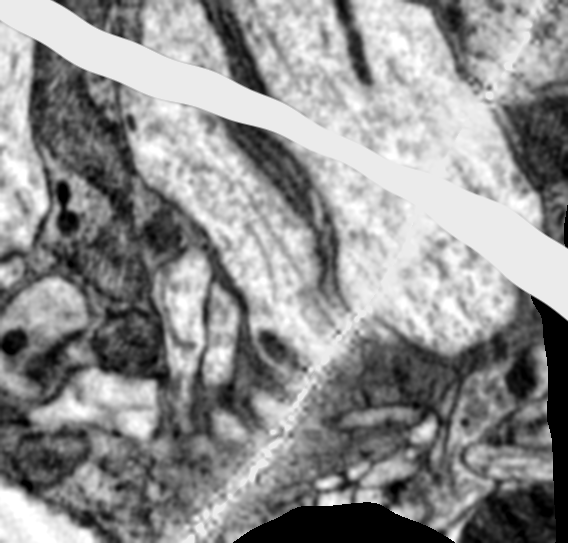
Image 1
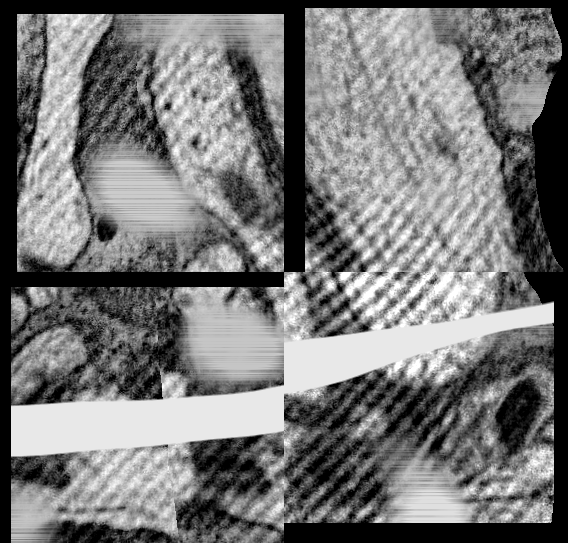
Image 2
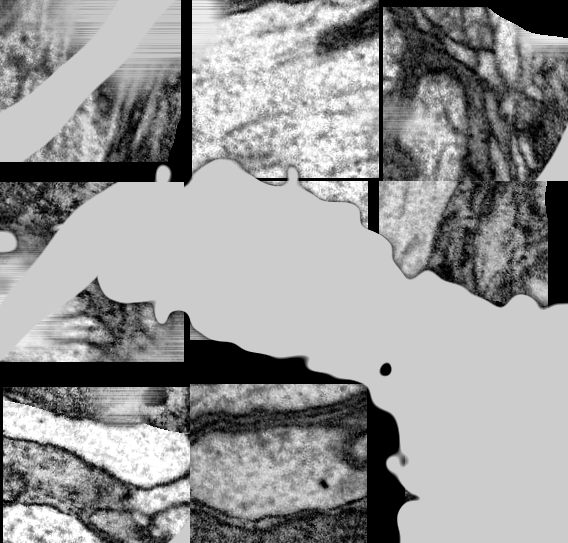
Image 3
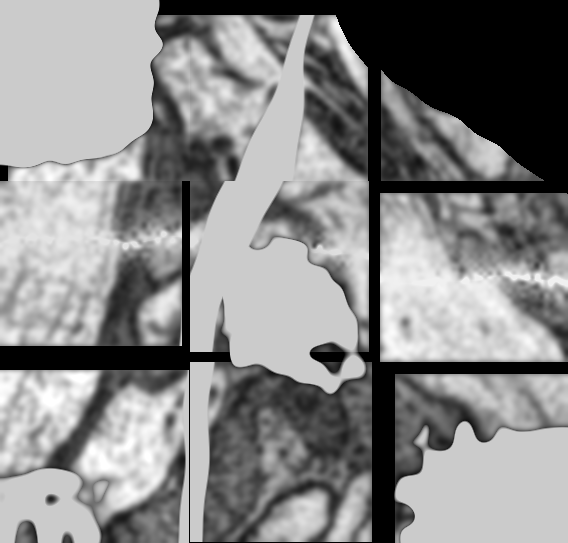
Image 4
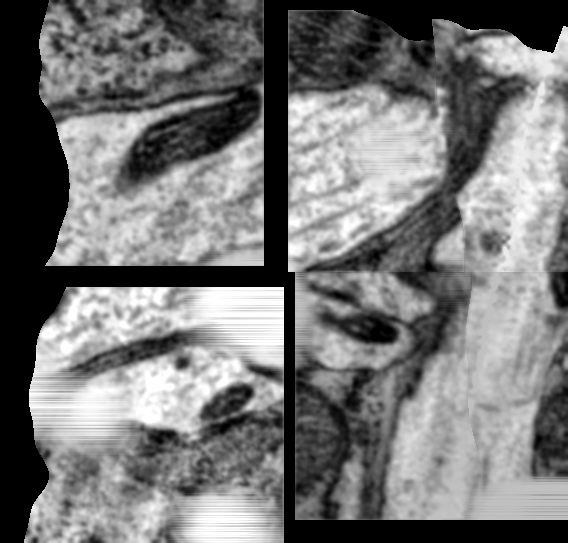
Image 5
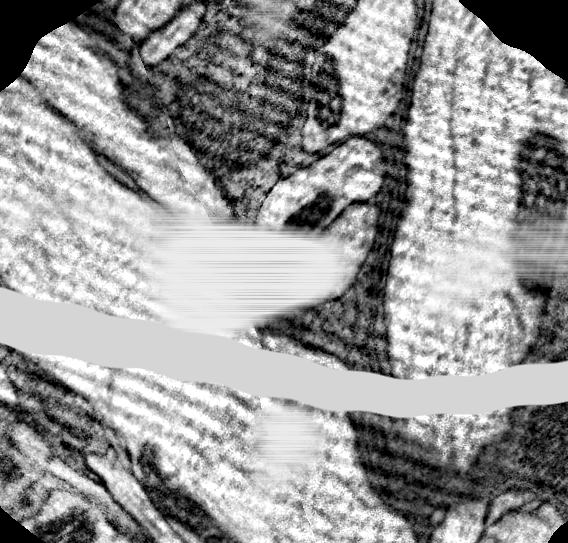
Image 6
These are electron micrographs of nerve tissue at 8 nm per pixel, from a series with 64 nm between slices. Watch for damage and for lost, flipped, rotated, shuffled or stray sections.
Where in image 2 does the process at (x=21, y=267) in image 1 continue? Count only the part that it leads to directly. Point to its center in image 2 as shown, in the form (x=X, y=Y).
(x=44, y=292)

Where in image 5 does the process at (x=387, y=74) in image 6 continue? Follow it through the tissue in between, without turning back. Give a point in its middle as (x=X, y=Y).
(x=210, y=382)

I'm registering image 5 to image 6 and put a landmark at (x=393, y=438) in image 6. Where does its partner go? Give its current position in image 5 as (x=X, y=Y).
(x=427, y=190)

